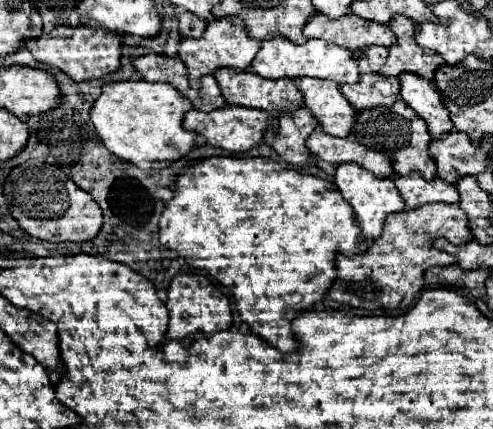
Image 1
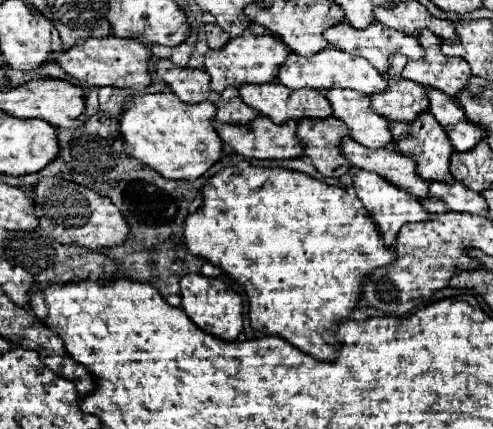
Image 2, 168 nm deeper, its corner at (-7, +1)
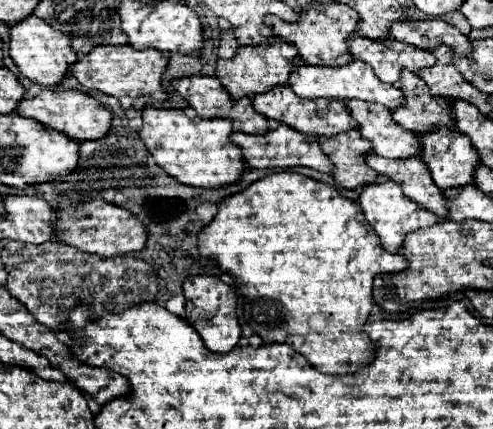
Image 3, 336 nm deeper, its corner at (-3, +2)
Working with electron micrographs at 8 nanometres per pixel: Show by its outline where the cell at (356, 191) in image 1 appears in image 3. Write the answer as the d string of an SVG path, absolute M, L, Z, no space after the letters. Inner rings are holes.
M380 181L380 183L372 183L366 185L362 189L360 195L360 205L364 211L366 221L374 227L374 231L380 237L380 245L388 251L388 253L398 253L398 249L404 243L404 237L416 229L424 229L424 227L432 227L434 223L438 223L438 217L434 213L430 213L428 209L422 209L420 205L416 205L414 201L410 201L408 197L404 197L402 189L398 183L394 181Z

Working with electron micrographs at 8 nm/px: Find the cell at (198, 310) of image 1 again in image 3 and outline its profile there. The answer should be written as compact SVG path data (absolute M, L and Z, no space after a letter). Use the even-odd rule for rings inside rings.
M196 275L184 281L186 295L186 321L198 331L206 349L216 353L228 353L240 341L240 325L236 315L236 291L222 279L212 275Z

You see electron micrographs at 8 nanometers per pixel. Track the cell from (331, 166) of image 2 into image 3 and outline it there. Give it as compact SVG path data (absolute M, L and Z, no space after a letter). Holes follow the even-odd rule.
M352 129L336 137L320 137L320 147L334 163L334 179L344 189L360 189L378 181L378 173L364 163L364 155L372 153L372 143Z

